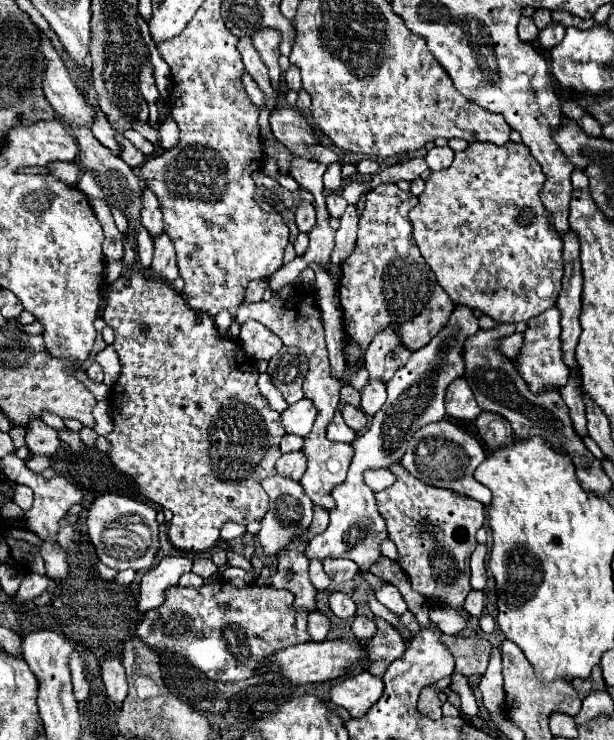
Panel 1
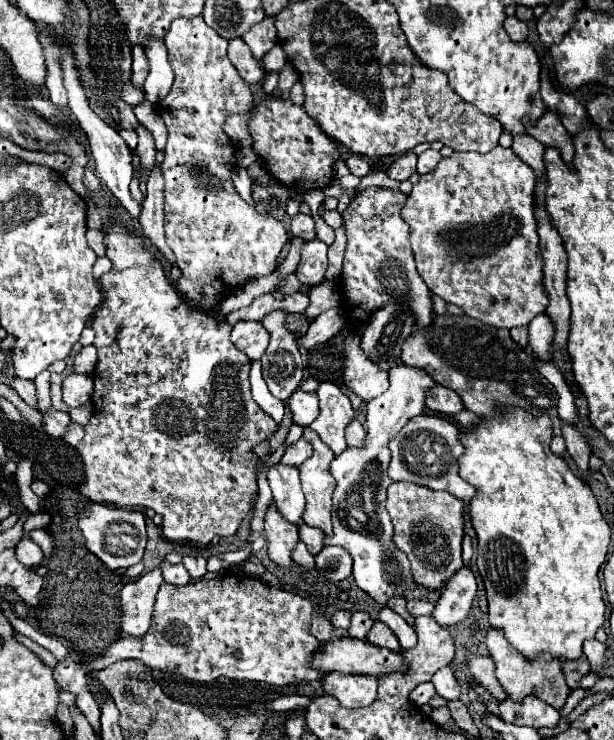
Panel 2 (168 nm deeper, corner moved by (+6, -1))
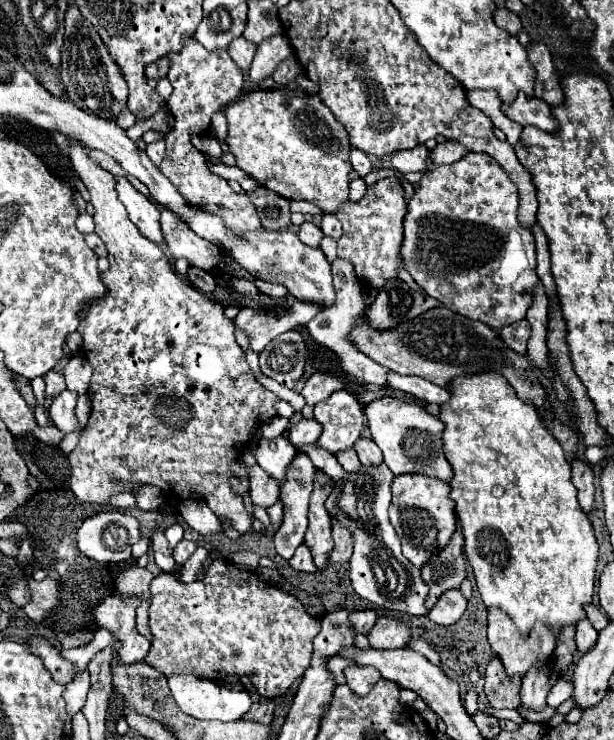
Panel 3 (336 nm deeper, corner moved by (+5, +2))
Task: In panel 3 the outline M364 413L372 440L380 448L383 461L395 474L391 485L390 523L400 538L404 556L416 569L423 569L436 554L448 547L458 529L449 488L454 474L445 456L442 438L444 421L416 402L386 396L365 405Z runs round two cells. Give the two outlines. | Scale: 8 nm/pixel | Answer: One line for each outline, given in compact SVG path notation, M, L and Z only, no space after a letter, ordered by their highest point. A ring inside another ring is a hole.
M384 396L365 405L366 424L380 448L383 461L395 475L422 474L449 484L454 476L452 465L445 456L444 421L429 414L424 406L416 402L405 402L399 398Z
M422 474L395 475L392 481L389 520L400 538L402 553L416 569L423 569L436 554L447 548L458 529L450 492L449 484Z

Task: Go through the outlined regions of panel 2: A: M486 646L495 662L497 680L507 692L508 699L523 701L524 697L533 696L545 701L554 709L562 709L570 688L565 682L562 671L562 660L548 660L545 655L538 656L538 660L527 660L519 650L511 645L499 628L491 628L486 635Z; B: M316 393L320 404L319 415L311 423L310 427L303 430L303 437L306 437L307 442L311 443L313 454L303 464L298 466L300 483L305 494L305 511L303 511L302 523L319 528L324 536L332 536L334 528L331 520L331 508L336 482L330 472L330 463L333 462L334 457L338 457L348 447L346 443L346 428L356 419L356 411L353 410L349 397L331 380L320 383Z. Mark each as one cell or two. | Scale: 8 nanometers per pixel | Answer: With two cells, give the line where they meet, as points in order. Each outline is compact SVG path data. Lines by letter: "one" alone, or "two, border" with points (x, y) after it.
A: one
B: two, border (310, 427), (322, 442), (334, 456)

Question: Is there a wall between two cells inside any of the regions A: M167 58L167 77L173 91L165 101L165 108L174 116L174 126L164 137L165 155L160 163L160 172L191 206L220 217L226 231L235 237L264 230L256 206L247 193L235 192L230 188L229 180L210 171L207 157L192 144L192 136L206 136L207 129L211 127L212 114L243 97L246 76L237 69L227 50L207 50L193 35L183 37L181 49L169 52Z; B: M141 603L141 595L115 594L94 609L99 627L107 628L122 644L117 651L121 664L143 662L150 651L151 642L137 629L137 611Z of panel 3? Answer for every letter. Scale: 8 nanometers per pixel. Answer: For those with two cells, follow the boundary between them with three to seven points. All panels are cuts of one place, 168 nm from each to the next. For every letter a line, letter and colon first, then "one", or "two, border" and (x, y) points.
A: one
B: one

